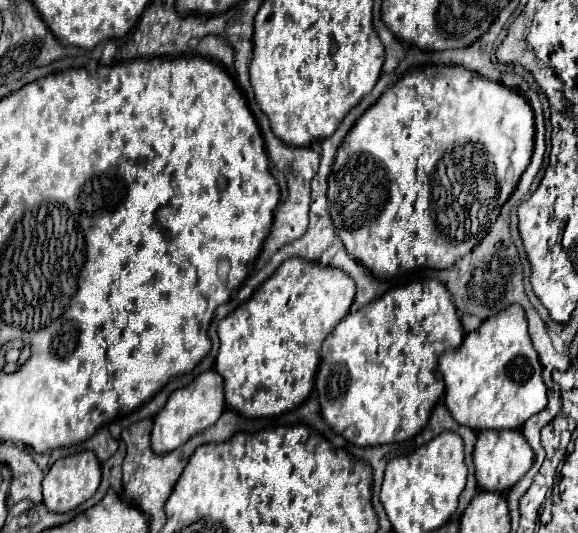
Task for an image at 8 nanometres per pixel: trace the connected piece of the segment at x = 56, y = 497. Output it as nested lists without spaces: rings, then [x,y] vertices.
[[[79,452],[59,458],[43,478],[43,504],[51,512],[69,512],[89,500],[101,484],[101,462],[93,452]]]

